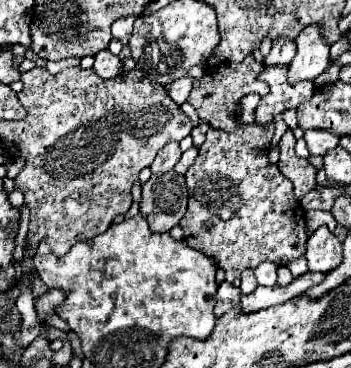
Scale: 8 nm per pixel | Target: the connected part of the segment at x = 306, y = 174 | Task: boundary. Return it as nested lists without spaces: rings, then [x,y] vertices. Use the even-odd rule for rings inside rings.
[[[287,130],[283,134],[283,138],[279,140],[279,170],[285,178],[289,178],[293,182],[295,188],[295,196],[303,198],[303,194],[307,194],[313,186],[315,186],[315,174],[317,170],[309,164],[309,160],[301,160],[295,154],[295,136],[291,130]]]

